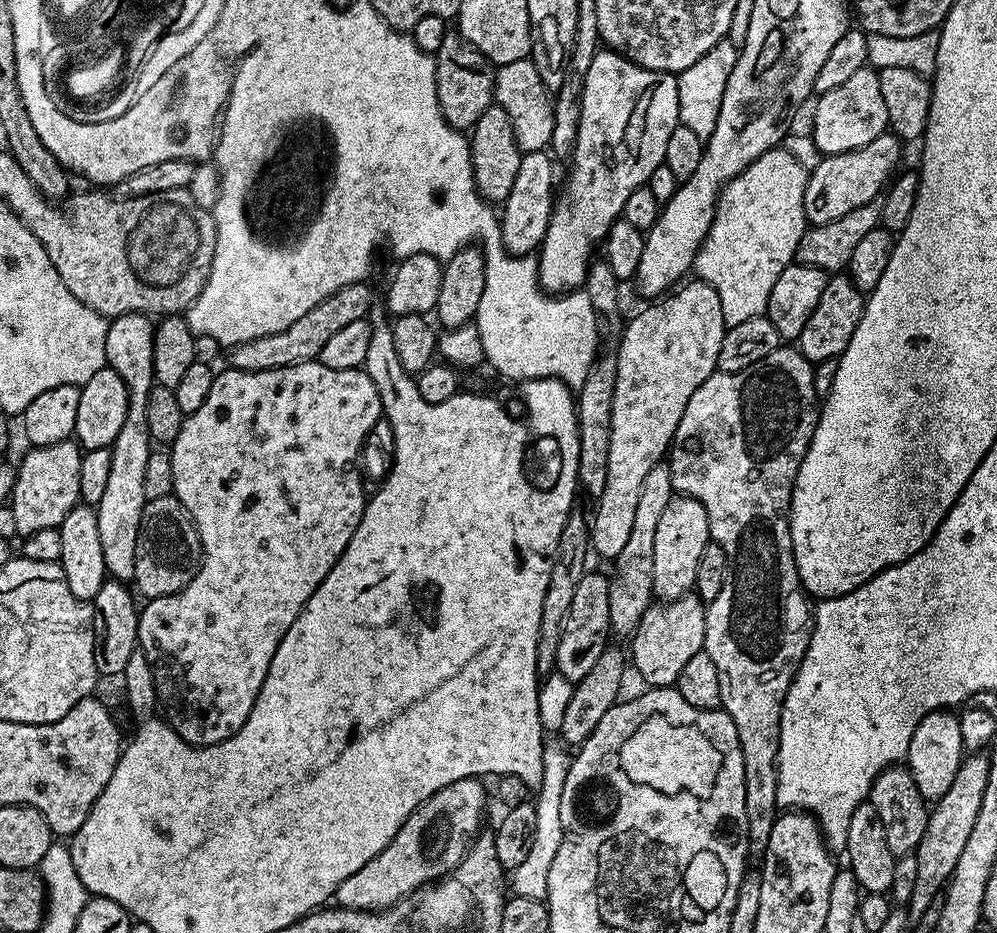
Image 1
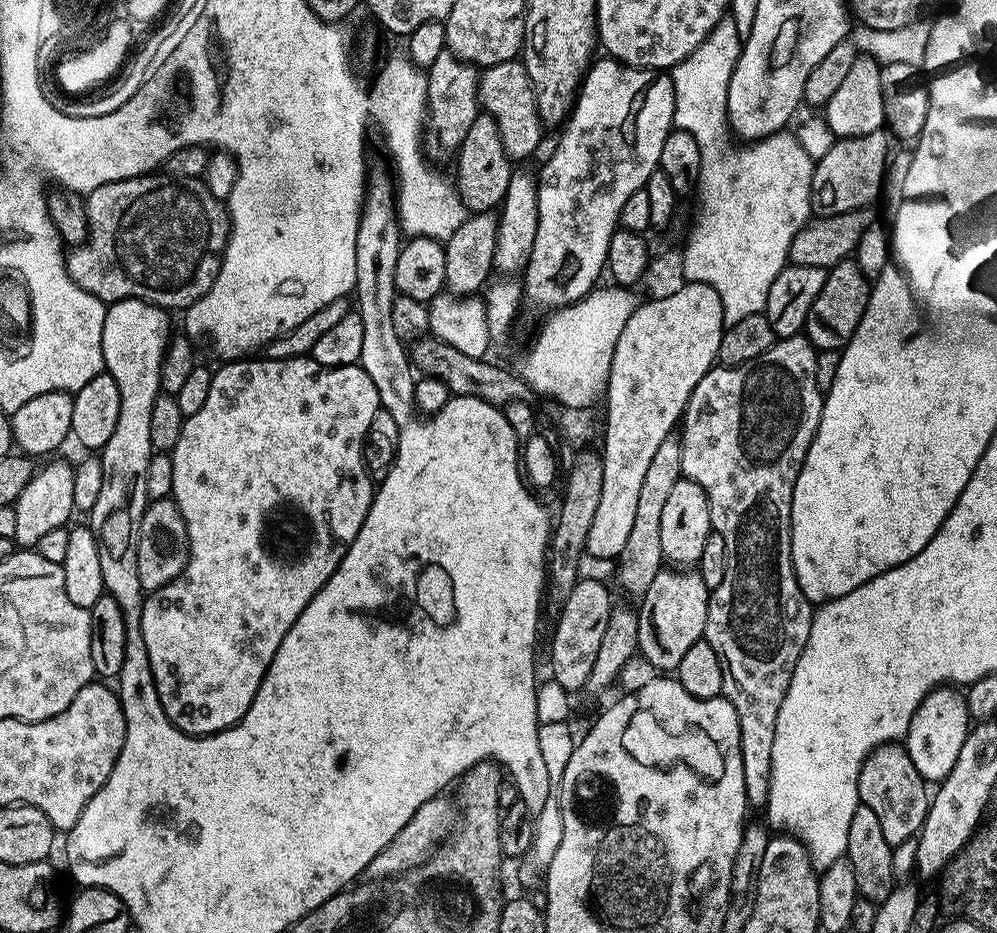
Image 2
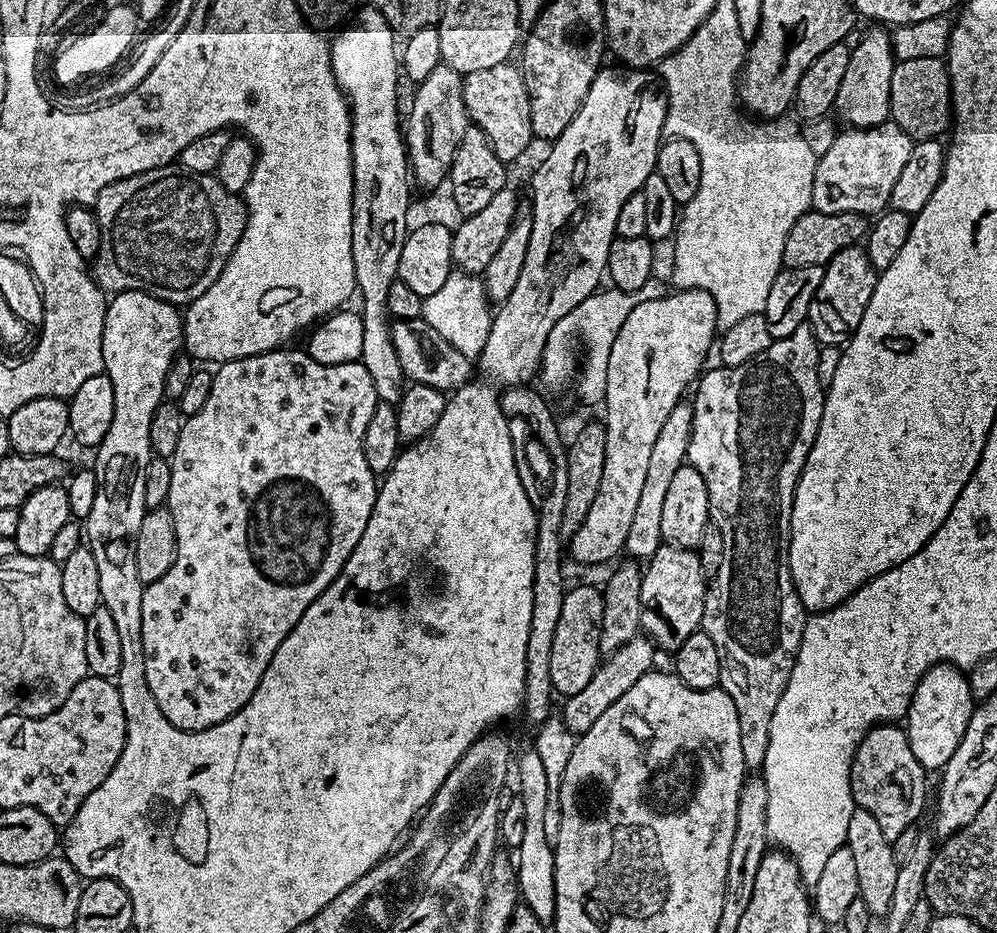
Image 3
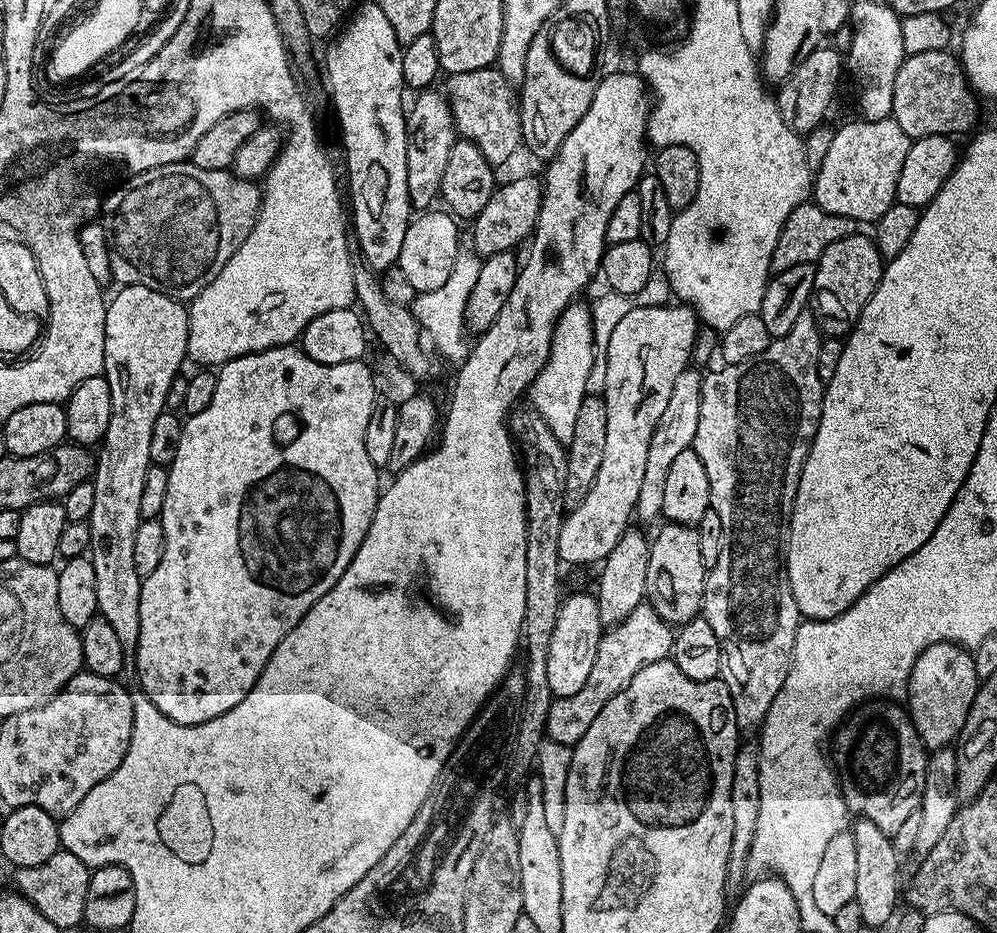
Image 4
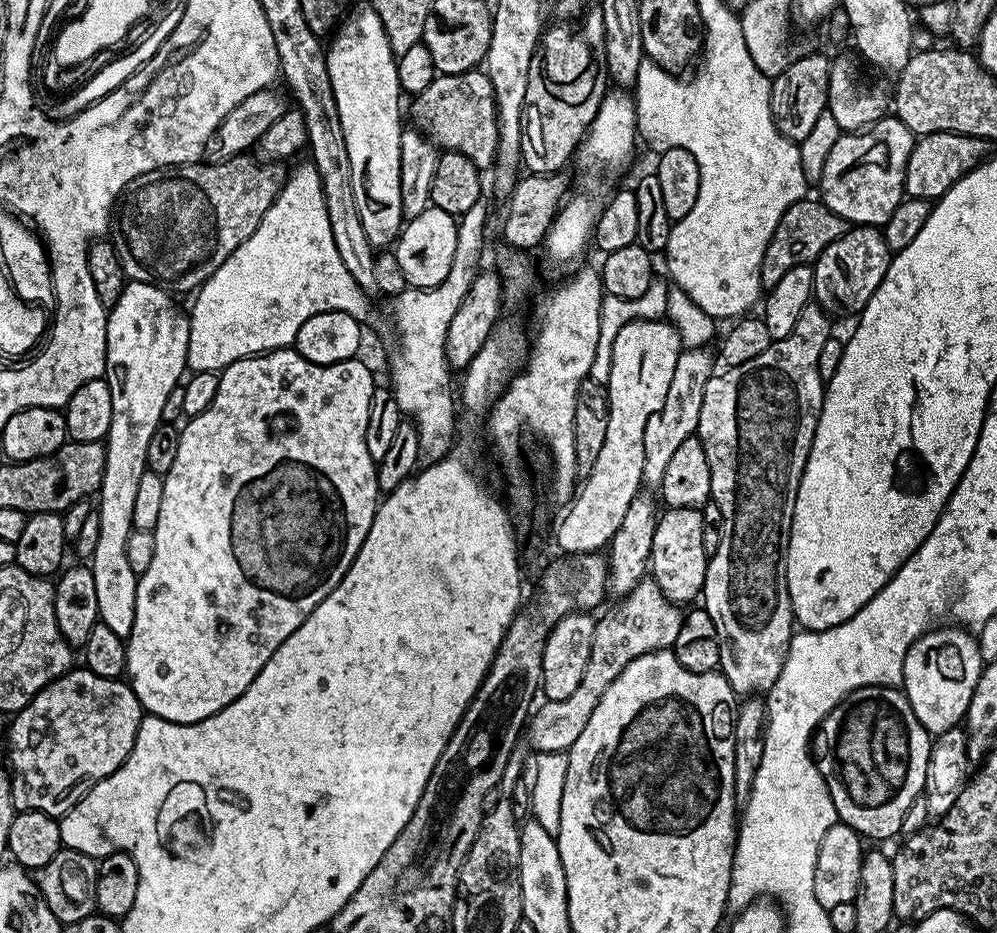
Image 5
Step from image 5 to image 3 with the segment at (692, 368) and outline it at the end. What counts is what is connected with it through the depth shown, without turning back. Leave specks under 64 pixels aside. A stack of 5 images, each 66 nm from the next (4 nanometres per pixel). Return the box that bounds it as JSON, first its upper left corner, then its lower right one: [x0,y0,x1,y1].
[624,402,692,561]

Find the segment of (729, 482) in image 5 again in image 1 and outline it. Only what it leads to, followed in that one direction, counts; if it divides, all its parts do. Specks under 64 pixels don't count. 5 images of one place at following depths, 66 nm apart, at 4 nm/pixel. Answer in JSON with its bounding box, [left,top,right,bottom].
[666,346,818,853]

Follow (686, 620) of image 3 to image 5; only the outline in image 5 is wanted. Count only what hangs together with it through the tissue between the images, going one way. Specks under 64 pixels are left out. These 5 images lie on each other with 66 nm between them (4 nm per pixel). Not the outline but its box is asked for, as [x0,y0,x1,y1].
[650,508,710,605]

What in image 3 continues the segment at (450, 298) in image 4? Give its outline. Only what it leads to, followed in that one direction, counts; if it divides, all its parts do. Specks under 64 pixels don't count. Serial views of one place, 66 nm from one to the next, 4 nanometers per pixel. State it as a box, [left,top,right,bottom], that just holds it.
[422,270,493,358]

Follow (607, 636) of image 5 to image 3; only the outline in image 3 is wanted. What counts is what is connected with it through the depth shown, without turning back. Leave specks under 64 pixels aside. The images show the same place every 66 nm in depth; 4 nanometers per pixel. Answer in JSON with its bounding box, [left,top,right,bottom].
[563,634,658,734]

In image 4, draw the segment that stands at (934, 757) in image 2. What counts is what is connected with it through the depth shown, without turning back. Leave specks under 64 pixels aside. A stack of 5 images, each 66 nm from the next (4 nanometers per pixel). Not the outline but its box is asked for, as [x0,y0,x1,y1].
[906,640,978,749]

